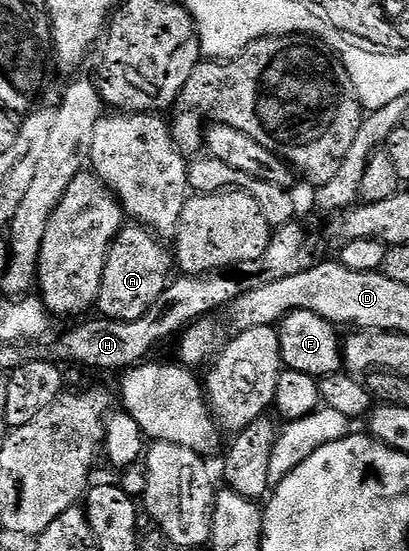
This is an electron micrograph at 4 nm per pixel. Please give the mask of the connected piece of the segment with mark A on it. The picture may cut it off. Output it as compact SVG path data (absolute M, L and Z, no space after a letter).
M140 224L126 225L118 232L117 239L114 240L113 245L109 248L107 264L103 270L103 284L99 288L99 296L97 297L96 309L104 317L133 322L139 320L159 300L160 294L171 283L171 275L169 276L169 273L175 270L174 255L171 253L170 247L168 250L164 245L168 246L152 230L147 230Z

